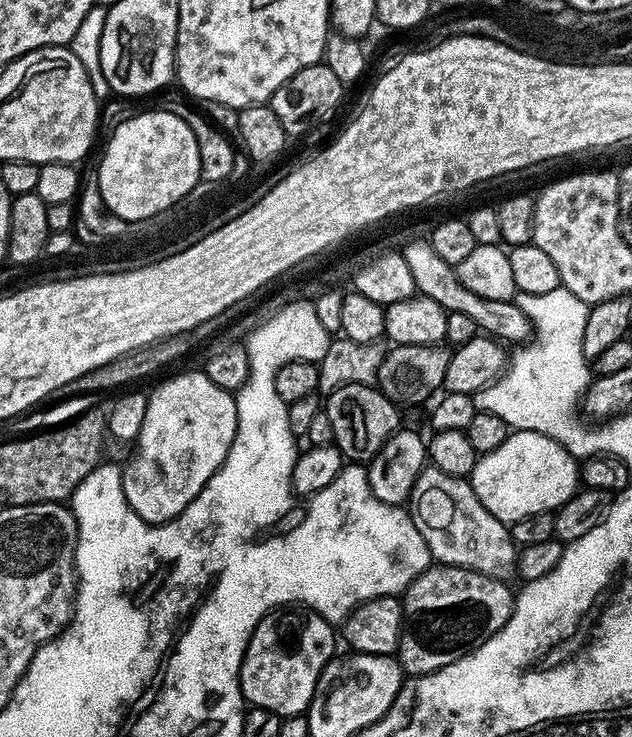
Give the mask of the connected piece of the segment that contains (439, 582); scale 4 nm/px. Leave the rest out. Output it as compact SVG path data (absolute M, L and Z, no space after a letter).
M425 568L402 596L406 631L398 645L400 667L419 678L458 663L491 636L497 636L511 621L514 609L514 592L506 585L504 580L483 576L469 568Z

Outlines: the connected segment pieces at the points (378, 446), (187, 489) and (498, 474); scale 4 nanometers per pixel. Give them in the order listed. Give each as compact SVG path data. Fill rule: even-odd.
M346 384L327 397L326 411L335 447L352 462L371 462L401 427L401 409L379 387L371 384Z
M203 370L184 372L162 381L156 389L151 389L146 418L142 418L142 430L134 441L136 457L123 469L126 500L147 524L173 520L224 465L235 437L236 397L231 391L215 385Z
M513 431L498 450L477 459L470 483L482 506L511 526L532 516L555 513L577 494L581 478L578 460L558 441L536 432Z

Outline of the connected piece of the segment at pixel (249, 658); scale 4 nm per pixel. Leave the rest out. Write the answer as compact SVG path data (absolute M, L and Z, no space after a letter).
M288 610L280 615L284 614L285 616L280 616L277 620L265 618L265 620L260 623L259 627L256 628L255 634L252 635L252 641L250 641L247 650L244 652L244 661L240 663L240 688L244 691L245 701L247 701L251 707L265 708L274 714L278 714L282 718L287 718L289 716L304 716L308 709L312 707L313 700L317 699L318 692L316 692L316 687L320 684L320 675L323 674L324 667L331 662L332 655L336 652L336 636L338 640L338 632L327 620L323 620L317 612L311 610Z

